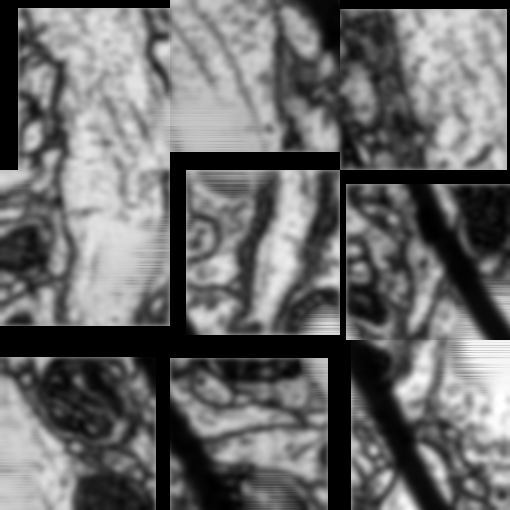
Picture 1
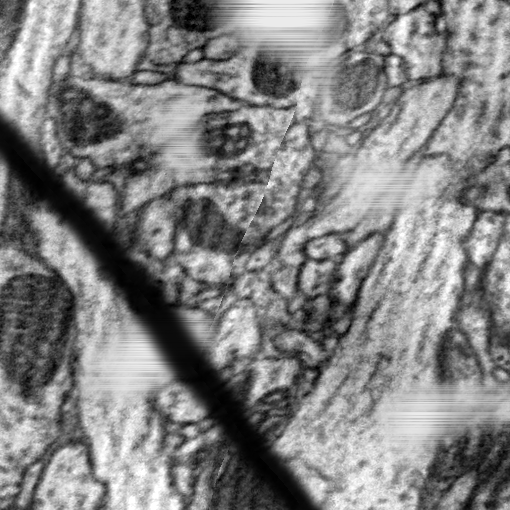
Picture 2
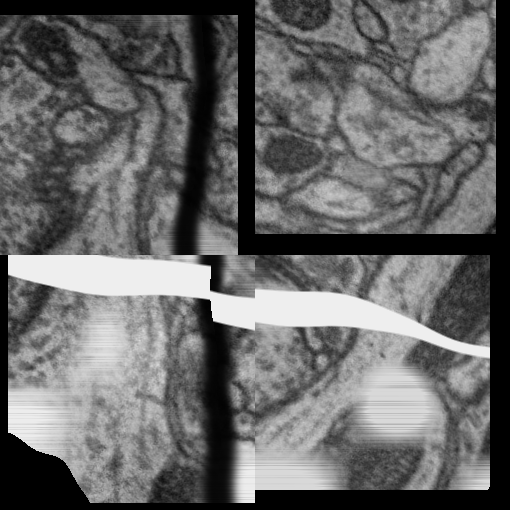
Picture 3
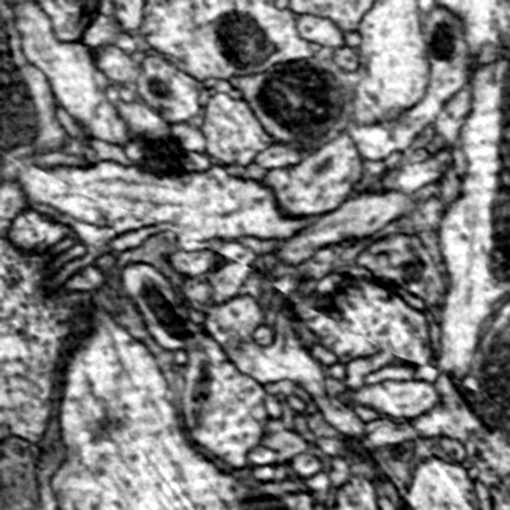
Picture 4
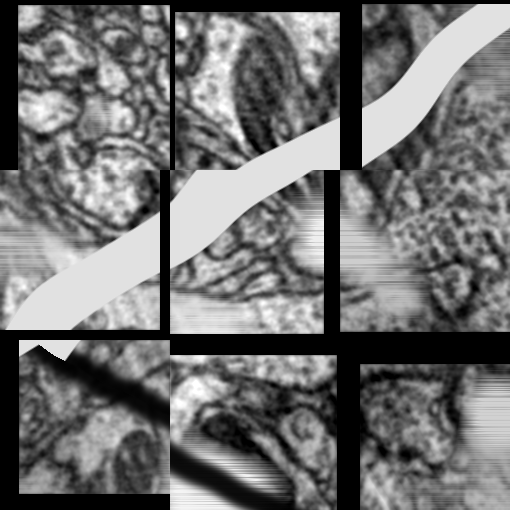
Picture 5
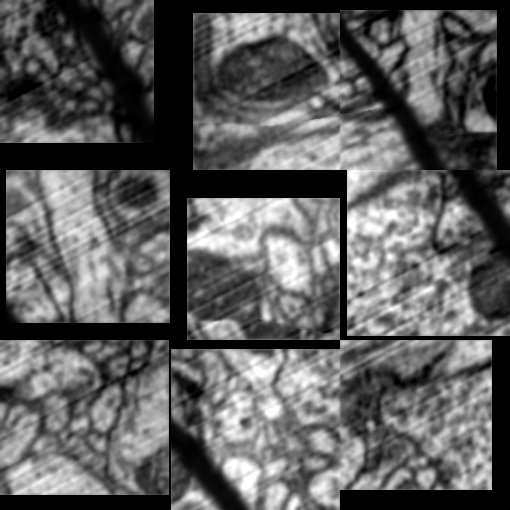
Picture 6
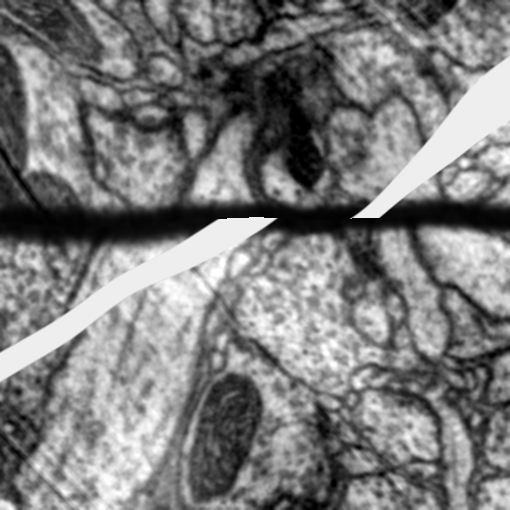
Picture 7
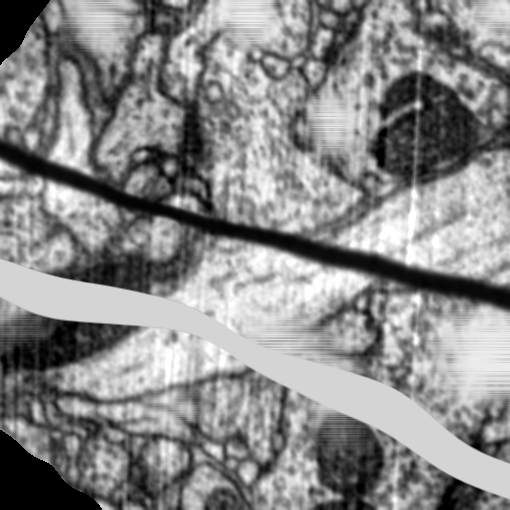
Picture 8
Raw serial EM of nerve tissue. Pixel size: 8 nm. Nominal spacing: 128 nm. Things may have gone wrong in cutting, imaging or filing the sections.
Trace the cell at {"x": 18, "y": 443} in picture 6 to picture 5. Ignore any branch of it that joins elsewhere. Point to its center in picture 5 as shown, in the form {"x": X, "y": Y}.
{"x": 156, "y": 346}

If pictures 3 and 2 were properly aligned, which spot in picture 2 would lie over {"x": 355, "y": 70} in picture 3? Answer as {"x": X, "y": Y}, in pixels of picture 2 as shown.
{"x": 193, "y": 99}

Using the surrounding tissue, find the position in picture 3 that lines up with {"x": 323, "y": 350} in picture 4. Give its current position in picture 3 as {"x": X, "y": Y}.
{"x": 251, "y": 398}

